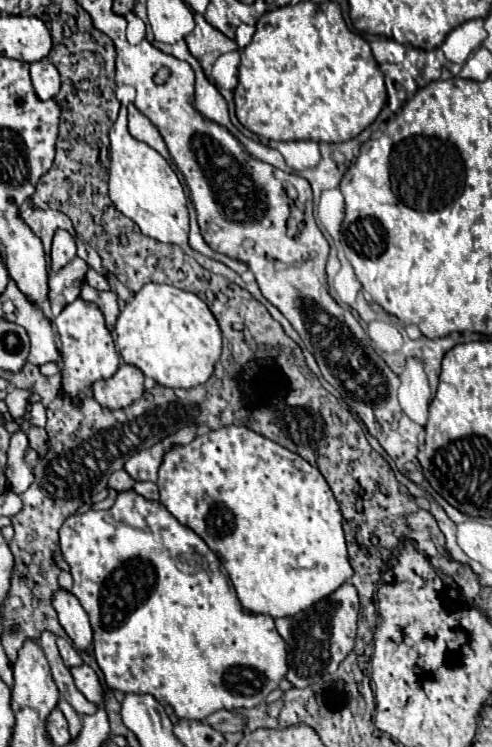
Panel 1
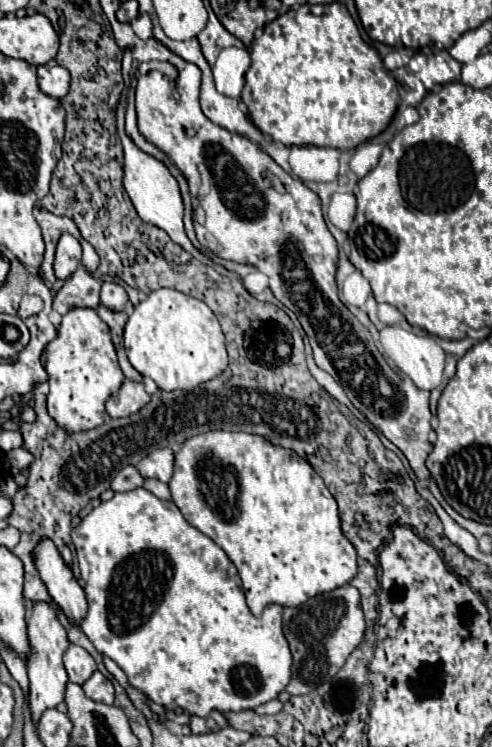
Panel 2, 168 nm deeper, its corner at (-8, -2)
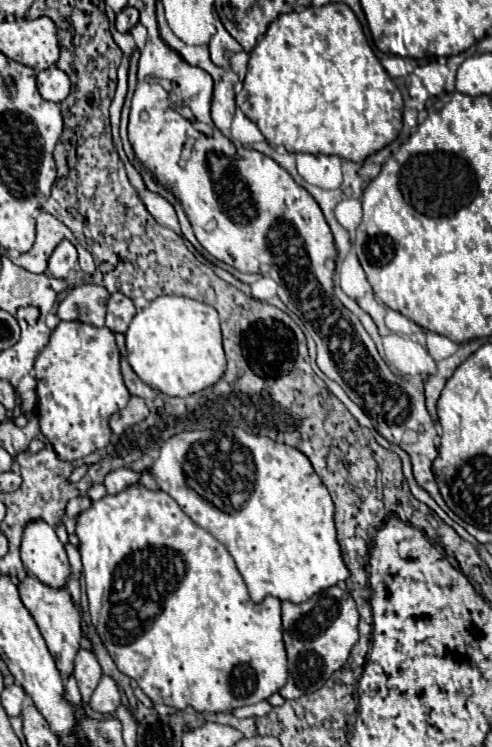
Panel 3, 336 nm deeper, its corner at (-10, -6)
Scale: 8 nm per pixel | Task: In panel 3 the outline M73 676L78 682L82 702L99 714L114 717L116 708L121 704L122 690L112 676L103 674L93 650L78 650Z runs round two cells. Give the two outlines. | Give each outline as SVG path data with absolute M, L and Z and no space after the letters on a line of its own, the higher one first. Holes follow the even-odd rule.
M79 649L74 661L73 676L78 682L82 702L89 704L92 692L103 677L101 664L93 650Z
M103 674L92 692L89 707L99 714L114 717L116 708L121 704L121 694L122 690L117 687L113 677Z

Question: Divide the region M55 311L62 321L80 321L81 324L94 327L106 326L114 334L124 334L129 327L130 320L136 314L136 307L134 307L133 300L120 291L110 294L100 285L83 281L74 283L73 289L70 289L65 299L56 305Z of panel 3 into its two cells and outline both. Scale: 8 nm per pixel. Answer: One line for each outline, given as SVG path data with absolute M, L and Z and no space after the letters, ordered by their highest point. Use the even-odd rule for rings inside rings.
M90 281L76 282L65 299L56 305L55 311L62 321L103 327L110 295L107 289Z
M116 291L116 293L111 293L107 302L105 326L114 334L124 334L135 314L136 307L133 300L124 293Z

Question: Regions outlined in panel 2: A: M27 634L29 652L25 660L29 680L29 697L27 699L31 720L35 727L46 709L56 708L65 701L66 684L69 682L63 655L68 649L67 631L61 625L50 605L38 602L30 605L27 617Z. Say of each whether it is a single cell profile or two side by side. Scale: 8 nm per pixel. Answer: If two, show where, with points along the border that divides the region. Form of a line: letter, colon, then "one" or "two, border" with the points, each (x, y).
A: one

